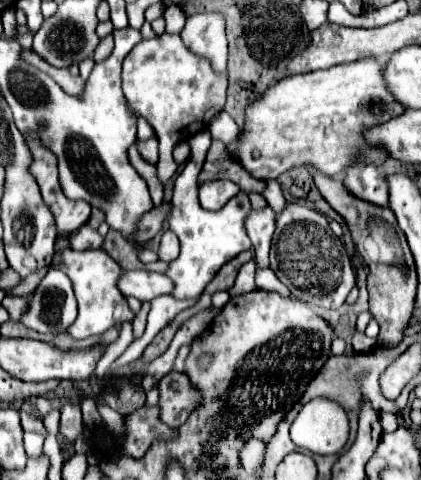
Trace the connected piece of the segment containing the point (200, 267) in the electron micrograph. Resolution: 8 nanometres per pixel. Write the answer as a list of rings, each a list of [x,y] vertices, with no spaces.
[[[208,130],[196,132],[190,140],[190,158],[186,162],[186,168],[182,170],[182,174],[176,178],[176,186],[174,186],[174,198],[172,198],[172,214],[168,218],[168,226],[170,230],[178,236],[180,240],[180,256],[170,262],[168,268],[168,276],[174,280],[174,292],[172,296],[176,298],[194,298],[198,294],[204,292],[206,284],[216,276],[216,272],[234,256],[238,256],[240,252],[252,248],[246,228],[244,228],[244,220],[248,216],[248,212],[252,210],[248,194],[240,192],[238,196],[234,196],[222,210],[218,212],[208,212],[200,206],[198,202],[198,186],[196,186],[196,178],[200,172],[200,166],[204,164],[206,152],[212,144],[212,136]]]

